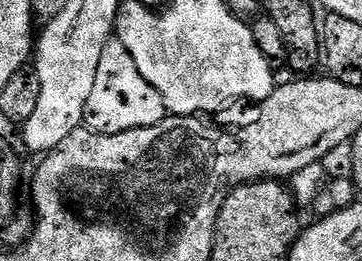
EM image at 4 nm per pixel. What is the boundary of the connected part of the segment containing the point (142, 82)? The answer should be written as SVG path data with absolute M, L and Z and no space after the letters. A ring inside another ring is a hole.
M118 39L105 43L105 51L101 51L101 63L97 66L97 79L93 82L93 92L89 94L89 103L85 107L83 120L86 128L93 133L120 133L141 127L153 127L168 116L161 95L137 71L137 63L133 63L133 55L125 51Z

